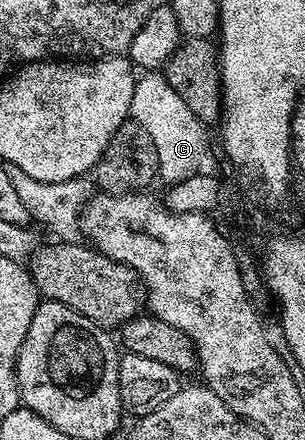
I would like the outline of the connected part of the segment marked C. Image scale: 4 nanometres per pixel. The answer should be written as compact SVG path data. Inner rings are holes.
M148 71L135 80L129 118L138 122L151 136L156 148L159 178L164 179L165 184L178 184L196 175L217 174L220 159L217 152L212 151L205 124L195 116L184 99L172 90L172 85L163 74Z

